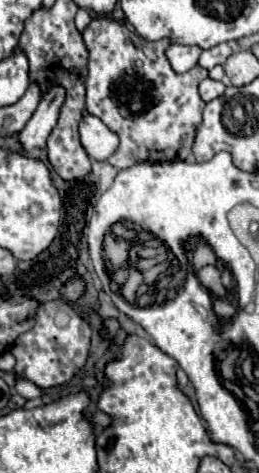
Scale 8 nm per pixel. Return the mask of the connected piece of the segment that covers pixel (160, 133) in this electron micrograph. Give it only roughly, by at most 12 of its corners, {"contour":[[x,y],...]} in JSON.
{"contour":[[95,17],[87,111],[121,141],[109,163],[187,159],[203,121],[199,81],[169,39],[123,43]]}

